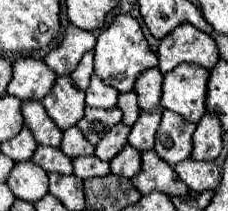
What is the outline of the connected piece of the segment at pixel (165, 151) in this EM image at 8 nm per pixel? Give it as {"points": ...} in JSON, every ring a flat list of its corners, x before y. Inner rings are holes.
{"points":[[163,109,163,119,155,139,155,151,171,167,175,167,177,163,181,163,191,155,193,131,195,131,195,123,187,123,185,119,181,119,181,115]]}

